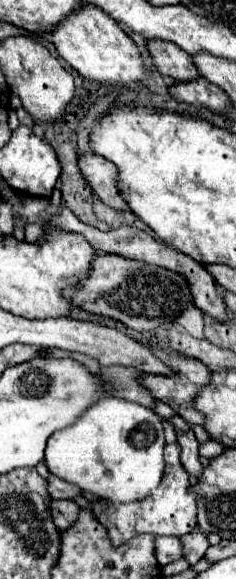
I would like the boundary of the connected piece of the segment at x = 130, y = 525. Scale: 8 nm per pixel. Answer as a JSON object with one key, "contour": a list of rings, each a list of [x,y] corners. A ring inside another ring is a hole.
{"contour":[[[177,443],[165,445],[165,473],[163,481],[143,501],[133,501],[133,503],[117,503],[113,513],[103,513],[101,523],[109,531],[109,539],[113,545],[123,545],[131,537],[139,533],[151,533],[151,535],[171,535],[171,537],[183,537],[191,533],[197,527],[197,503],[195,503],[195,493],[189,493],[189,473],[183,469],[179,461],[181,449]]]}

